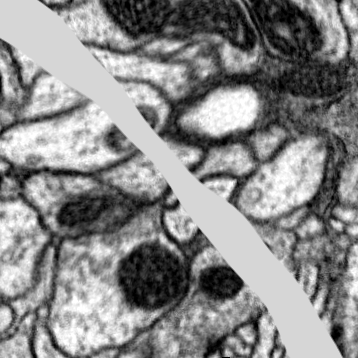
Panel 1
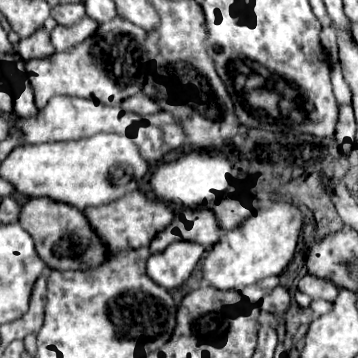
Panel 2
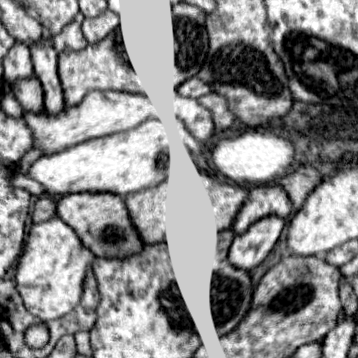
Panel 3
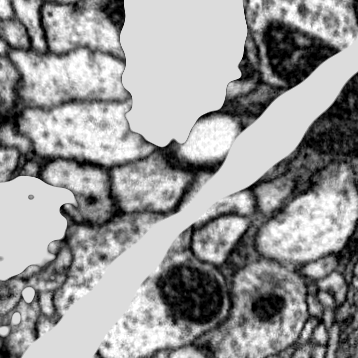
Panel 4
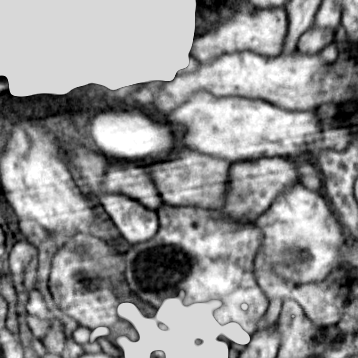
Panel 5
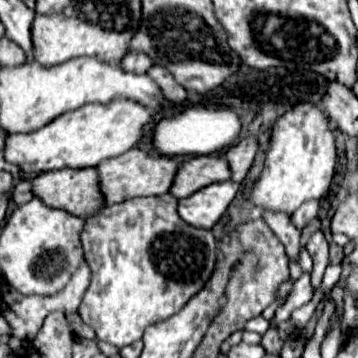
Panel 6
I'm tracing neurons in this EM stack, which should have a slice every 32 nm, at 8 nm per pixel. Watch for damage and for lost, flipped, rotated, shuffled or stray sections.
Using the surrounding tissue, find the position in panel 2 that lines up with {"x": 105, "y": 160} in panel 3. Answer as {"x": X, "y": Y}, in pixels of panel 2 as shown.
{"x": 62, "y": 169}

